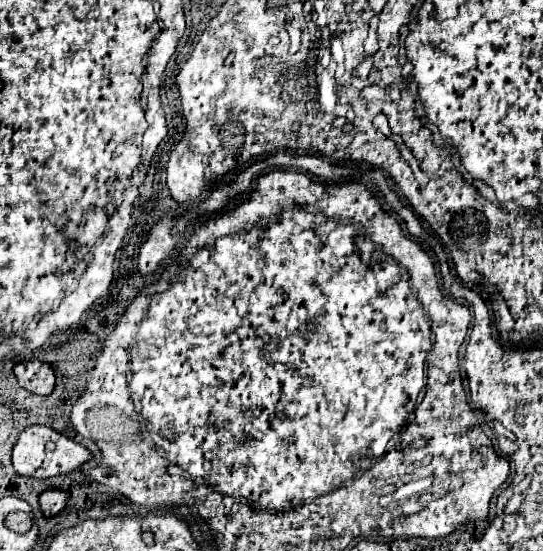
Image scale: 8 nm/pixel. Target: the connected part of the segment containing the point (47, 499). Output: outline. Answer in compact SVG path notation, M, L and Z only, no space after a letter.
M48 489L40 495L40 509L44 515L58 515L66 507L66 493L60 489Z

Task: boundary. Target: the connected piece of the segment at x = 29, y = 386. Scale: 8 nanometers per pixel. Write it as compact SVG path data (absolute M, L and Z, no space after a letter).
M28 361L28 363L18 363L14 367L14 375L20 383L30 393L36 395L50 395L56 385L56 375L52 365L44 361Z

